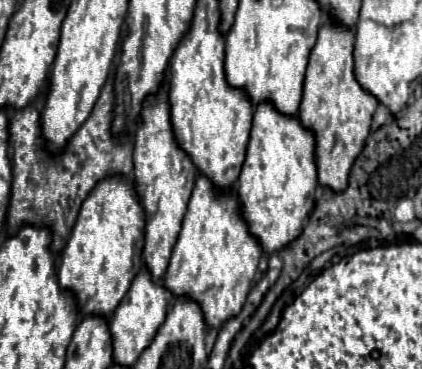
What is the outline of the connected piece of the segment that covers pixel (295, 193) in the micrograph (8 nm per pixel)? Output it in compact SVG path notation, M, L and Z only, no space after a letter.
M259 102L253 114L253 128L243 162L237 194L241 198L243 216L251 232L263 244L263 252L273 254L297 238L315 206L317 166L315 136L307 130L299 116L287 116L275 110L271 102Z

